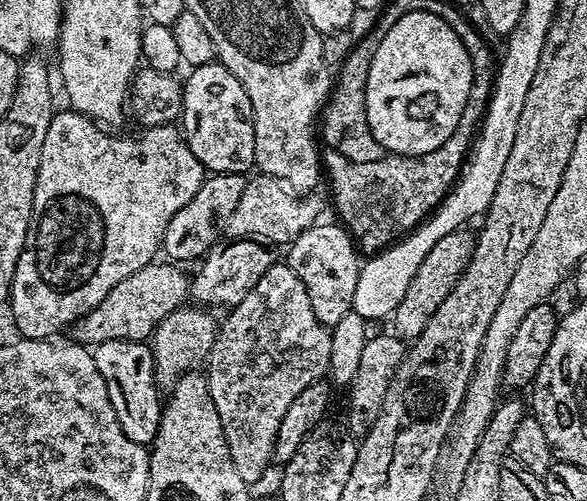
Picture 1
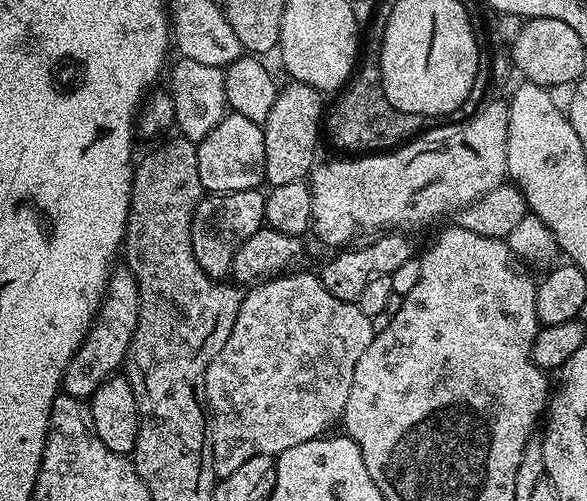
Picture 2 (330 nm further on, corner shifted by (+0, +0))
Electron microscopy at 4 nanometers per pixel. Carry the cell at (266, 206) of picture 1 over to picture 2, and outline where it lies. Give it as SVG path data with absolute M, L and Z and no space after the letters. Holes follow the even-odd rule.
M502 99L492 100L489 104L484 104L469 120L460 120L457 124L448 124L452 122L444 122L441 128L432 128L421 131L419 137L414 140L409 140L408 143L400 145L399 148L394 148L379 154L360 154L355 158L340 158L344 160L328 160L317 163L313 167L310 175L307 177L306 183L310 194L312 195L312 227L311 235L316 235L324 244L340 244L336 246L344 246L349 243L355 232L360 232L363 228L380 228L376 230L400 230L403 229L403 224L428 224L431 220L436 220L439 216L455 214L461 208L467 208L480 196L484 196L488 191L494 191L505 183L508 167L506 166L506 138L508 137L508 105Z

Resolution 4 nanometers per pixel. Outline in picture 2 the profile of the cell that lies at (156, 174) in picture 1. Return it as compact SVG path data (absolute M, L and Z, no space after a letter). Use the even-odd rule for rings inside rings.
M120 266L108 277L108 289L104 292L104 301L96 312L88 336L80 345L74 358L64 371L63 395L73 396L87 401L110 377L117 375L125 367L128 347L134 338L140 313L140 288L127 267Z

